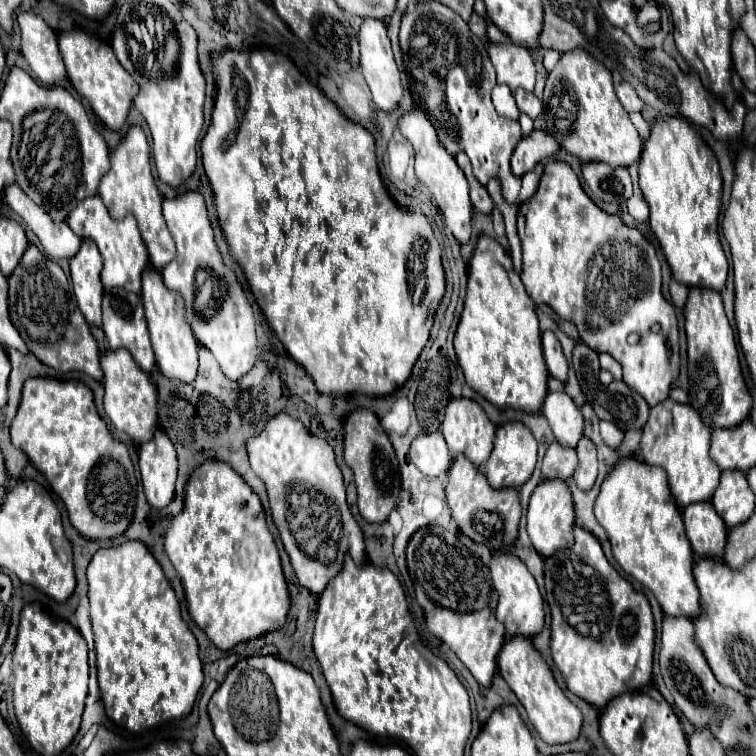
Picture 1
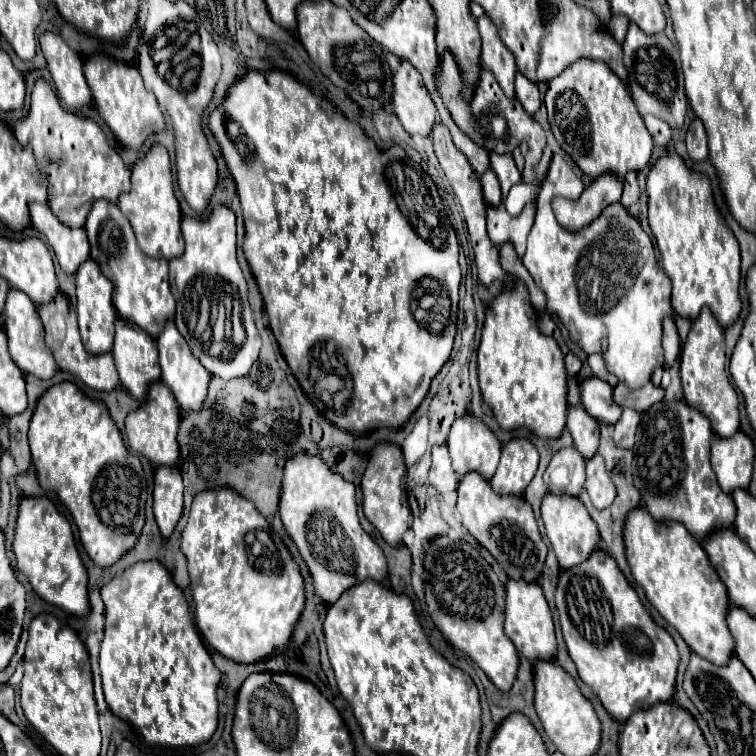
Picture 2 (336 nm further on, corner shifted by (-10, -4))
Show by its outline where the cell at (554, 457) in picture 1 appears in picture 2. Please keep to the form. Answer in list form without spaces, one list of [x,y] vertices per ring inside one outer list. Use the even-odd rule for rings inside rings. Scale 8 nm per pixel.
[[[562,448],[554,454],[550,466],[544,472],[544,482],[552,494],[578,496],[584,486],[586,460],[576,448]]]

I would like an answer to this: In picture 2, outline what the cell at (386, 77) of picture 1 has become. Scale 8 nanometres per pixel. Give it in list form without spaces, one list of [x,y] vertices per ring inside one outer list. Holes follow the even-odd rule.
[[[406,60],[400,62],[398,70],[392,76],[394,92],[392,104],[394,112],[408,134],[428,136],[436,122],[436,106],[412,64]]]

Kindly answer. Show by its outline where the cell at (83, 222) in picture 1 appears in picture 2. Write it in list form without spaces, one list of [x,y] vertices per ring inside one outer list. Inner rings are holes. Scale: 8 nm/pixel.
[[[98,200],[86,220],[86,234],[90,240],[90,258],[114,284],[114,306],[118,314],[138,324],[152,338],[158,338],[164,322],[174,316],[174,298],[168,282],[168,260],[154,260],[146,256],[138,244],[130,222],[122,216],[120,208],[112,202]]]

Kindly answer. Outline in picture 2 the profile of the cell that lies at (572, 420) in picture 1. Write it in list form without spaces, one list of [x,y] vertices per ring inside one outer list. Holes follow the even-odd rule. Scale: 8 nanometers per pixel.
[[[574,406],[568,410],[568,422],[566,428],[570,430],[572,438],[574,438],[574,446],[578,448],[578,452],[588,460],[596,454],[598,450],[598,420],[592,418],[582,406]]]

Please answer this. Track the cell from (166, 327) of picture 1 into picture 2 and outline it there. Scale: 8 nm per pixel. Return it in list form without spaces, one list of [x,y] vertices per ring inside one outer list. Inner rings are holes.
[[[168,320],[162,330],[162,340],[158,338],[158,352],[160,352],[160,366],[162,366],[162,382],[172,390],[176,396],[176,402],[184,410],[200,410],[204,398],[206,398],[206,388],[210,382],[210,372],[198,362],[198,358],[192,354],[186,338],[176,330],[176,324]]]

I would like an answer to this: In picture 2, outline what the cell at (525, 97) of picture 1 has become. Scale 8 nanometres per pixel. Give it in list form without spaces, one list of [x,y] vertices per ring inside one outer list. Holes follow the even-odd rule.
[[[520,72],[516,74],[516,98],[524,106],[524,110],[534,116],[534,112],[540,108],[540,92],[534,82],[524,78]]]

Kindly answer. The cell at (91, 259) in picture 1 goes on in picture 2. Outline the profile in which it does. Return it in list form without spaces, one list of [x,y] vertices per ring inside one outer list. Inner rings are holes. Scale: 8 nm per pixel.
[[[92,258],[86,260],[76,272],[76,292],[78,292],[78,324],[86,350],[92,354],[110,352],[114,338],[114,320],[118,316],[116,308],[112,306],[112,282],[102,274],[100,266],[96,266]]]

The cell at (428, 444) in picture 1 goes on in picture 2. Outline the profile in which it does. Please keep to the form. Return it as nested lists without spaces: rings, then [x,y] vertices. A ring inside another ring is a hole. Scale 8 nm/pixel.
[[[434,446],[432,448],[430,484],[440,494],[450,494],[450,492],[454,492],[458,488],[458,478],[456,478],[456,472],[452,470],[452,462],[450,462],[446,446]]]

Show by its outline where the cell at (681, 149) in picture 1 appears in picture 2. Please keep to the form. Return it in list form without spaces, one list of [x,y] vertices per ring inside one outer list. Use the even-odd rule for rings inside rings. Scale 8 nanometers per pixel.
[[[670,152],[660,158],[650,174],[646,184],[648,194],[648,222],[656,236],[656,244],[660,250],[660,260],[664,264],[666,274],[672,280],[672,308],[678,316],[696,320],[700,310],[708,306],[722,328],[730,326],[740,314],[740,246],[732,230],[728,230],[716,202],[710,178],[706,174],[692,172],[680,154]]]

